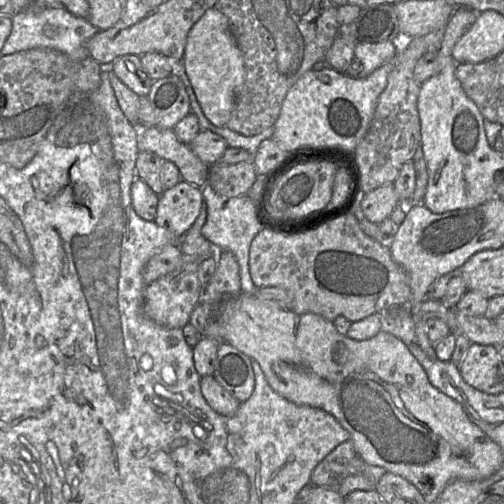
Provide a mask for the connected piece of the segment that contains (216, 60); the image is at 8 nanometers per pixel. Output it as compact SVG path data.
M215 7L208 9L189 31L182 61L185 73L191 83L204 116L216 127L226 126L234 107L236 95L245 80L245 68L242 53L230 30L229 21Z

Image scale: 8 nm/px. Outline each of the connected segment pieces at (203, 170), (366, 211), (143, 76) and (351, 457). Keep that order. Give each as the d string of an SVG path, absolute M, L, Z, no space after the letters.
M156 126L139 128L137 148L139 152L153 152L162 160L174 163L181 179L188 183L199 188L207 183L209 166L178 139L173 129Z
M385 184L364 194L360 200L360 208L367 220L379 224L389 218L399 200L394 184Z
M124 55L117 58L108 66L117 78L138 96L147 97L152 81L141 65L141 57L138 55Z
M349 439L320 461L311 474L310 484L337 492L342 497L355 490L375 490L386 470L366 463Z

